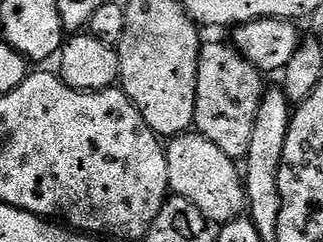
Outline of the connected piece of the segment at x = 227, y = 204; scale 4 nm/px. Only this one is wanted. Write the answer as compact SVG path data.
M190 131L172 138L165 145L167 155L167 179L174 194L187 199L211 223L226 225L231 219L246 212L245 183L238 162L223 155L215 143L211 143L200 133Z

